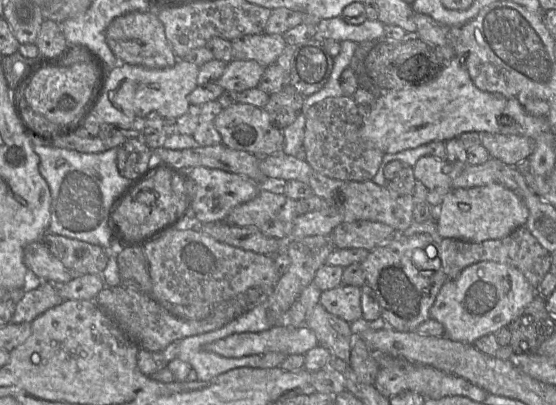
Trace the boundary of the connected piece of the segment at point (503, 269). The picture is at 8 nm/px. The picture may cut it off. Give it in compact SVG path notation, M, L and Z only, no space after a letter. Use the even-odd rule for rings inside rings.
M481 261L466 267L456 279L443 284L430 309L430 318L443 325L447 338L473 345L478 338L506 327L534 297L535 288L518 269L503 263Z

